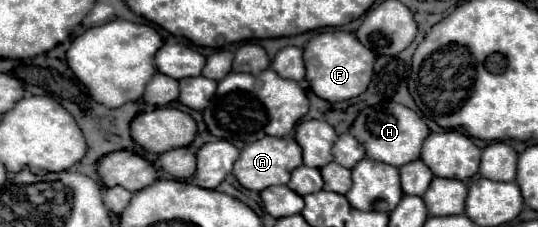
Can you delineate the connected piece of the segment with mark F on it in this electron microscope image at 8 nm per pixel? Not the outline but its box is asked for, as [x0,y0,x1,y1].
[303,30,375,102]

